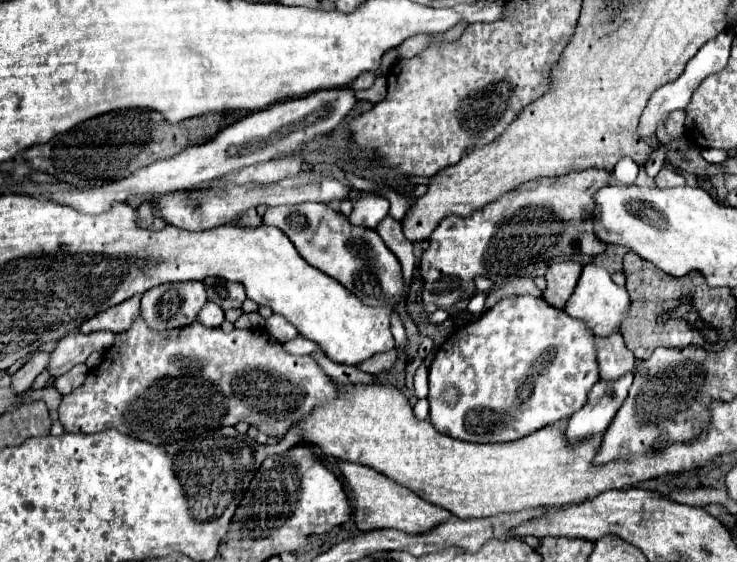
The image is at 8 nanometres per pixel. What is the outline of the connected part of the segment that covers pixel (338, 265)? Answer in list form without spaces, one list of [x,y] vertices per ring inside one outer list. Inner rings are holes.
[[[305,202],[297,206],[267,208],[263,222],[281,228],[295,244],[297,252],[317,270],[335,278],[367,306],[393,306],[403,290],[401,264],[383,244],[375,230],[351,226],[351,222],[327,204]]]

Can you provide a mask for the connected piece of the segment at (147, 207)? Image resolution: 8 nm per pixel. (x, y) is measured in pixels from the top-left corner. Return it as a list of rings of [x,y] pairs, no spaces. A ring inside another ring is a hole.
[[[143,202],[137,210],[139,214],[139,226],[145,226],[145,228],[151,228],[155,224],[155,216],[151,212],[151,204],[149,202]]]

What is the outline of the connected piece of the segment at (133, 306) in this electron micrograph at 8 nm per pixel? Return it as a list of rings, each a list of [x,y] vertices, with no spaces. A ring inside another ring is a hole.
[[[141,294],[127,298],[125,302],[113,306],[113,310],[105,310],[81,324],[81,332],[95,332],[95,330],[111,330],[111,332],[125,332],[139,316],[139,300]]]

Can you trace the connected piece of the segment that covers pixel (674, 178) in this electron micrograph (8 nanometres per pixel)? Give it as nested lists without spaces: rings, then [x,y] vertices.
[[[661,168],[661,172],[655,176],[655,184],[659,188],[673,188],[673,186],[685,186],[685,178],[669,168]]]

